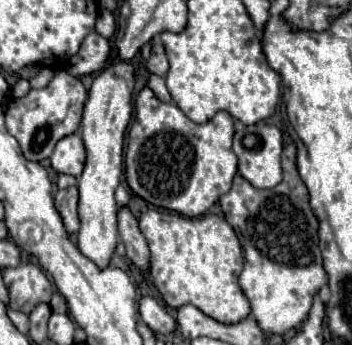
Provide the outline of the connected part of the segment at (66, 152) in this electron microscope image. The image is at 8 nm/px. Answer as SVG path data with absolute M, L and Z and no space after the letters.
M78 133L62 137L50 157L50 163L58 173L68 173L74 177L80 177L84 161L86 161L86 149Z

